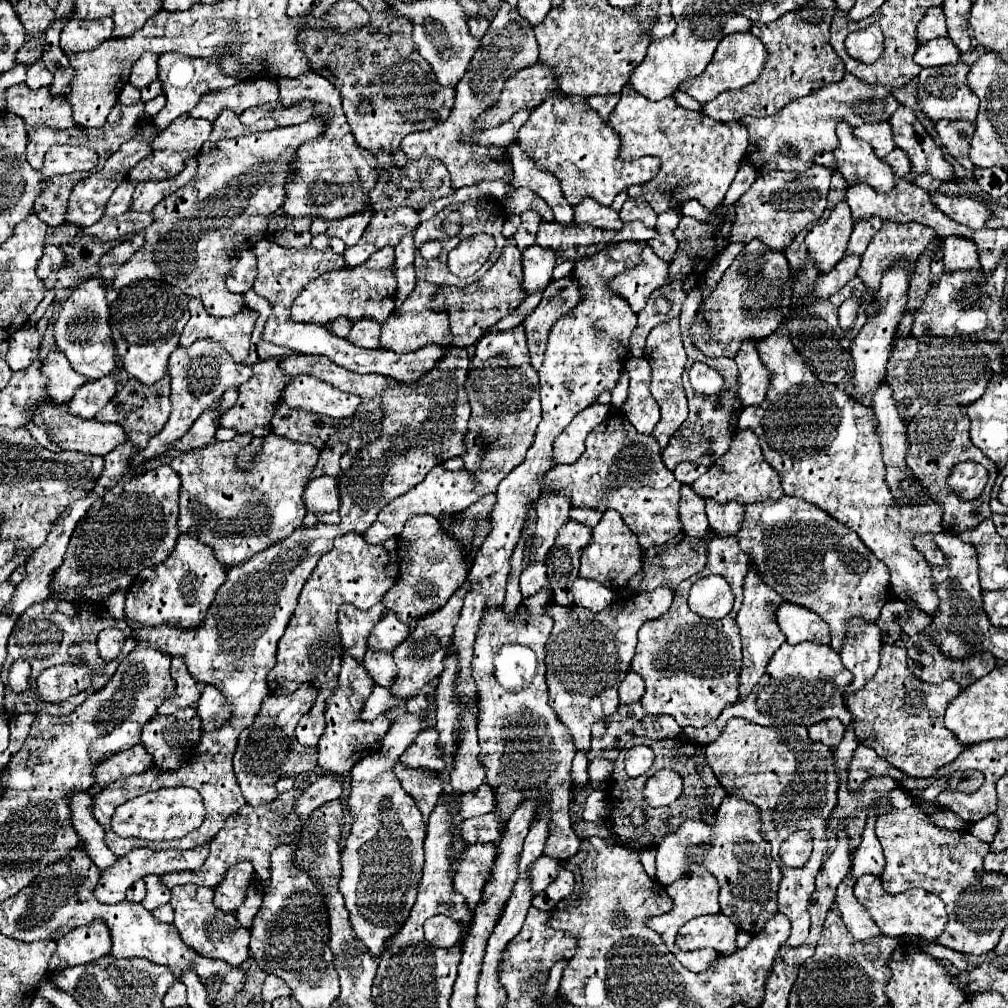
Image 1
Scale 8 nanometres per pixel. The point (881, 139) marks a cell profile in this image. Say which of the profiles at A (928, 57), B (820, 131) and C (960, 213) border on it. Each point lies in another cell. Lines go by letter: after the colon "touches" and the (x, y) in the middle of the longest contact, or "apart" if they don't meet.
A: apart
B: touches (870, 122)
C: apart

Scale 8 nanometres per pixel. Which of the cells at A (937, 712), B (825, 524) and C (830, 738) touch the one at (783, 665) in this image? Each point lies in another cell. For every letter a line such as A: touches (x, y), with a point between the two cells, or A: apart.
A: touches (849, 711)
B: touches (833, 648)
C: touches (829, 718)

